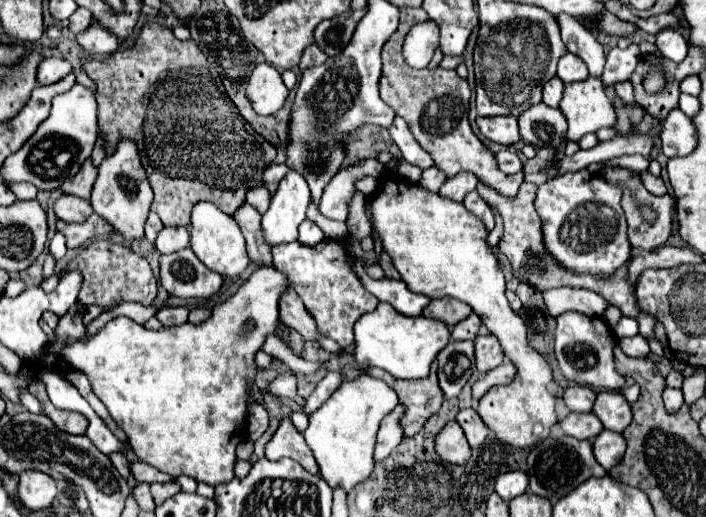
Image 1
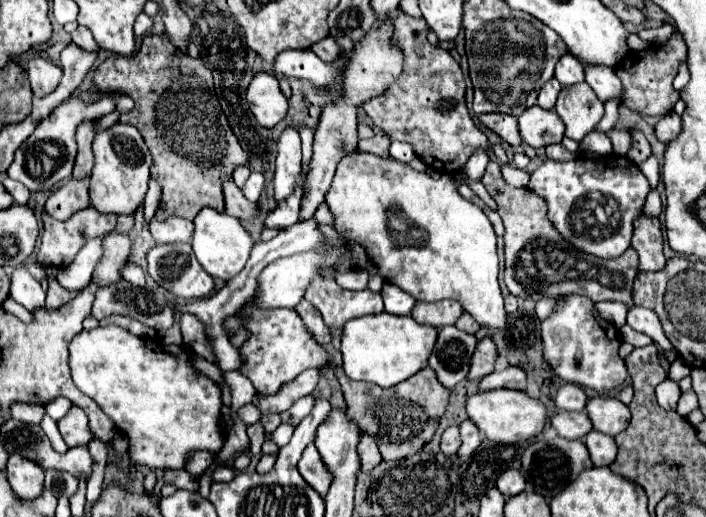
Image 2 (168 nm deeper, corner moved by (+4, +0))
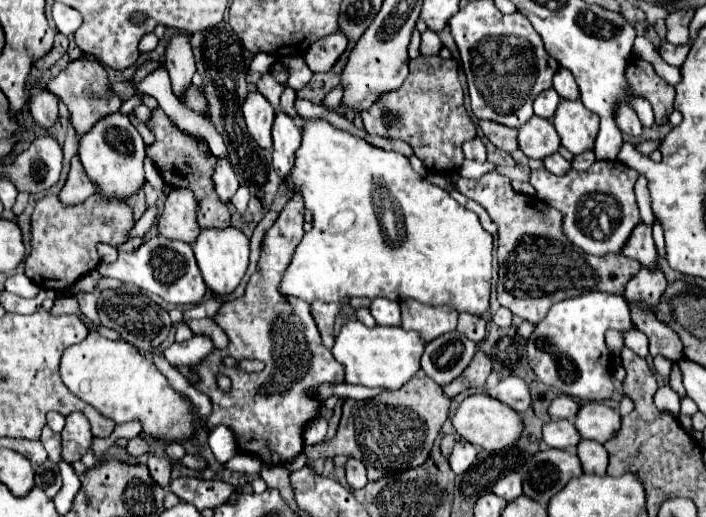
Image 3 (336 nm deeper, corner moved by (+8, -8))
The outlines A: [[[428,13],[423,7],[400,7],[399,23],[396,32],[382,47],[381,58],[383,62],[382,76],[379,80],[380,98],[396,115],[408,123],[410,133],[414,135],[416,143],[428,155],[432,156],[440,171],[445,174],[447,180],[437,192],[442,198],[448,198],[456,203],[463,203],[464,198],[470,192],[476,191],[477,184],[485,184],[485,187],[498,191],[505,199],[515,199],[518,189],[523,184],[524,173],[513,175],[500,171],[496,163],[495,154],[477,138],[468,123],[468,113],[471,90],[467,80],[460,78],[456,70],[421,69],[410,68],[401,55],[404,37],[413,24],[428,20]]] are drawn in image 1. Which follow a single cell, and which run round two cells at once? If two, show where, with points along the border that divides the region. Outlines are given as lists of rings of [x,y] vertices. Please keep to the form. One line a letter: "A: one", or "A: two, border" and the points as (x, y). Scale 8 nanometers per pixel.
A: two, border (447, 179), (461, 171), (467, 171), (479, 182)

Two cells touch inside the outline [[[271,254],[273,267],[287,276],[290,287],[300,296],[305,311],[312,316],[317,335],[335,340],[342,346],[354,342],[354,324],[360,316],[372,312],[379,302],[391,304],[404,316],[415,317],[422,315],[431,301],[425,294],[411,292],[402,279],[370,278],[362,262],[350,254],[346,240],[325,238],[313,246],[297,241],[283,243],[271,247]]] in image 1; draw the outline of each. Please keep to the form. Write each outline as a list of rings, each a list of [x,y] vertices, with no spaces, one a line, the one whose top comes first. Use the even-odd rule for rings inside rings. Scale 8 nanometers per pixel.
[[[325,238],[318,244],[307,246],[289,242],[271,247],[273,267],[287,276],[290,287],[304,303],[305,311],[312,316],[317,335],[335,340],[347,346],[354,342],[354,324],[360,316],[372,312],[379,301],[368,292],[354,271],[355,258],[348,250],[348,242],[342,239]]]
[[[355,259],[353,267],[368,292],[374,294],[379,302],[391,304],[404,316],[420,316],[424,308],[430,304],[431,299],[429,296],[411,292],[402,279],[389,280],[389,278],[384,277],[382,280],[374,280],[366,274],[362,262],[358,259]]]

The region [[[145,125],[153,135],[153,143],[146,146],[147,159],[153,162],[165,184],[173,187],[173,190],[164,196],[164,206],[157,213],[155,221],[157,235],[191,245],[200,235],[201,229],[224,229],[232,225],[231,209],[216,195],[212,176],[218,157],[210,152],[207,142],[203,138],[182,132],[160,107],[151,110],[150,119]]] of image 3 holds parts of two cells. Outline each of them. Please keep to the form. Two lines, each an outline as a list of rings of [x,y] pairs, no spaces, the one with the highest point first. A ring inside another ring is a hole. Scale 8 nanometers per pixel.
[[[160,107],[151,110],[150,119],[145,125],[153,135],[153,143],[146,146],[147,159],[153,162],[167,186],[188,189],[194,193],[199,227],[201,229],[224,229],[232,225],[231,209],[222,203],[219,196],[216,195],[212,176],[217,166],[218,157],[210,152],[207,142],[203,138],[196,138],[196,136],[182,132],[174,120]]]
[[[173,188],[163,198],[164,206],[156,218],[157,235],[167,240],[194,244],[201,228],[197,224],[197,202],[191,190]]]

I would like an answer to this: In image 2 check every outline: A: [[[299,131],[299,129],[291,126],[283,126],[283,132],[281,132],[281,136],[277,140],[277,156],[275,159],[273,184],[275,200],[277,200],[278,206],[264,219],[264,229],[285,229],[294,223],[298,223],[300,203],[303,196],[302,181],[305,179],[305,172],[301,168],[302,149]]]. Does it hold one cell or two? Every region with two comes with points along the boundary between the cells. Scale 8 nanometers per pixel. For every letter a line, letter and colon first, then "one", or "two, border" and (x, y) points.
A: two, border (301, 168), (296, 176), (293, 190), (277, 202)

